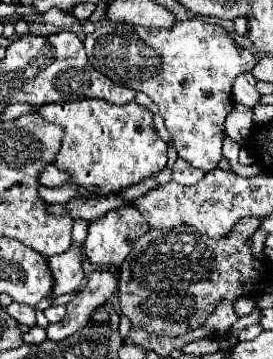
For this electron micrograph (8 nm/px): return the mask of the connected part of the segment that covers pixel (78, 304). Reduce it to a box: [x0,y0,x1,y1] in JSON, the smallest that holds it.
[47,271,117,341]

